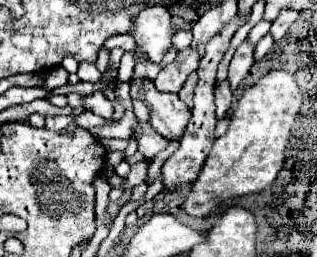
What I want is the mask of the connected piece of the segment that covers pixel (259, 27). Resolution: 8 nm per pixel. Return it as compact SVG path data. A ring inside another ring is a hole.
M260 20L260 22L250 30L250 34L248 34L248 42L250 42L252 46L256 46L256 44L258 44L258 40L260 40L262 36L266 36L266 34L268 34L268 30L270 30L270 22Z

